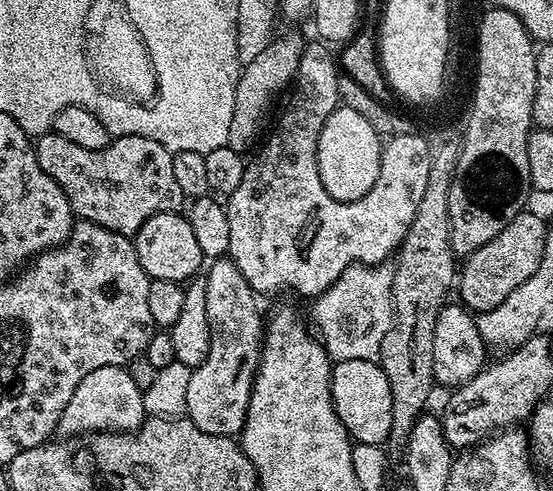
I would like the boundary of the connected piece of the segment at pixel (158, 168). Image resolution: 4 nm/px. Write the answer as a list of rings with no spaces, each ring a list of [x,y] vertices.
[[[50,131],[34,140],[36,161],[66,194],[73,213],[111,232],[132,238],[154,214],[180,212],[186,203],[174,178],[173,153],[158,142],[141,136],[115,137],[102,150],[86,150]]]

